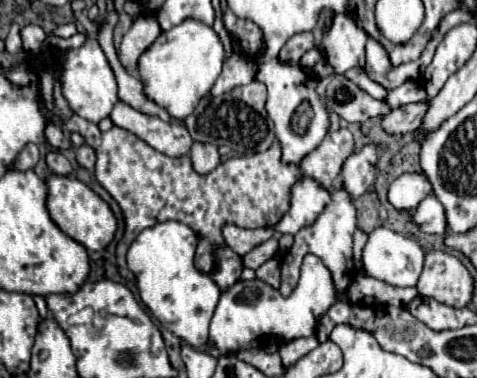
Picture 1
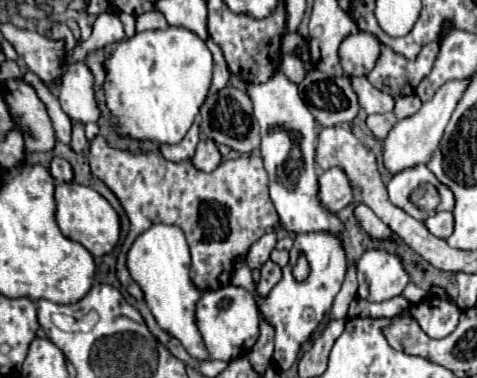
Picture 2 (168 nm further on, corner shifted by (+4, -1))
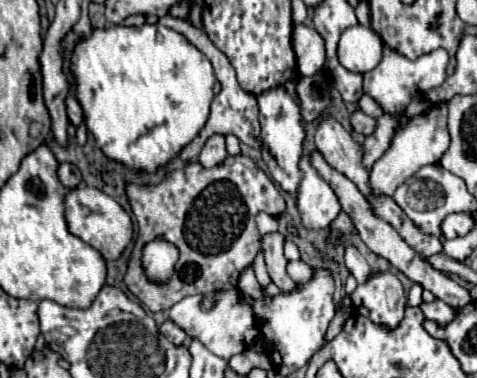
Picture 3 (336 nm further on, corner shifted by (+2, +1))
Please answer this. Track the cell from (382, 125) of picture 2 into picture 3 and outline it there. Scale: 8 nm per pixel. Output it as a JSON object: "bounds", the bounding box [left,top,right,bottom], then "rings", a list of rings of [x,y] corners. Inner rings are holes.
{"bounds":[351,110,377,136],"rings":[[[357,110],[357,112],[351,114],[351,124],[353,124],[355,132],[361,132],[361,134],[365,134],[365,136],[373,134],[373,130],[377,128],[377,120],[375,120],[375,118],[369,118],[369,116],[363,114],[361,110]]]}

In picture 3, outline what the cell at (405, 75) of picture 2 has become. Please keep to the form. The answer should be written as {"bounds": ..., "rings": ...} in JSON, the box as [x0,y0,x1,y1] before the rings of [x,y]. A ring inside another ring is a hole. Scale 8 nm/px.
{"bounds":[363,48,447,114],"rings":[[[383,48],[383,60],[377,68],[363,74],[363,90],[389,114],[399,114],[415,96],[427,94],[431,88],[441,86],[445,80],[447,58],[417,58],[409,60],[393,48]]]}

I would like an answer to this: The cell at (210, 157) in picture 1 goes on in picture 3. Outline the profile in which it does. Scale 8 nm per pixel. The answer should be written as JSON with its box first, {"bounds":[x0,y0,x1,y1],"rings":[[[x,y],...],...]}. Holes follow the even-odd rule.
{"bounds":[199,134,227,168],"rings":[[[221,134],[211,136],[205,142],[205,146],[203,146],[201,154],[199,154],[199,162],[205,168],[213,168],[213,166],[221,164],[225,158],[227,158],[227,150],[225,150],[225,138]]]}

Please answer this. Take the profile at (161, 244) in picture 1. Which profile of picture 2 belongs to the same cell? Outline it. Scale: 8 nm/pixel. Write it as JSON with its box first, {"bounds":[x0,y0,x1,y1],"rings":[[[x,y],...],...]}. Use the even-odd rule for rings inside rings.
{"bounds":[127,224,209,360],"rings":[[[155,224],[137,240],[133,242],[129,254],[127,254],[127,268],[131,272],[131,278],[141,286],[145,294],[145,302],[151,308],[157,324],[175,336],[183,348],[191,354],[195,360],[209,360],[209,352],[203,344],[203,338],[199,336],[199,330],[195,328],[195,300],[203,292],[195,288],[189,280],[189,248],[183,232],[169,224]]]}

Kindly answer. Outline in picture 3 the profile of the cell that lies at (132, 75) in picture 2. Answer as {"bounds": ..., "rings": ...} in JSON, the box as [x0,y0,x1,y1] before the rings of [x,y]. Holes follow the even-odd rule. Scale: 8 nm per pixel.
{"bounds":[71,24,215,172],"rings":[[[143,24],[133,28],[111,26],[107,30],[93,30],[89,38],[77,44],[71,68],[77,78],[77,98],[85,112],[85,124],[95,136],[97,146],[105,156],[133,170],[155,172],[177,156],[207,122],[215,84],[211,60],[183,34],[167,26]]]}

